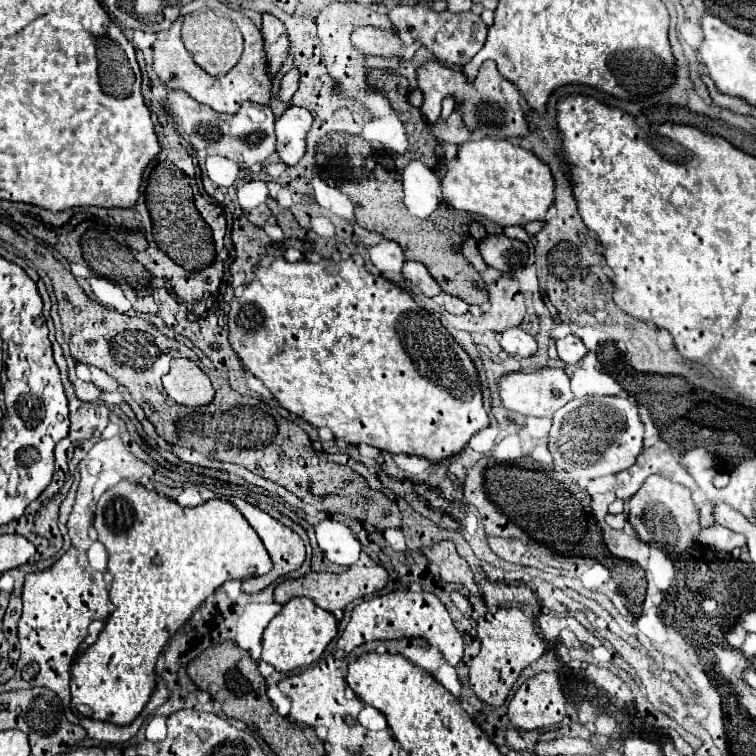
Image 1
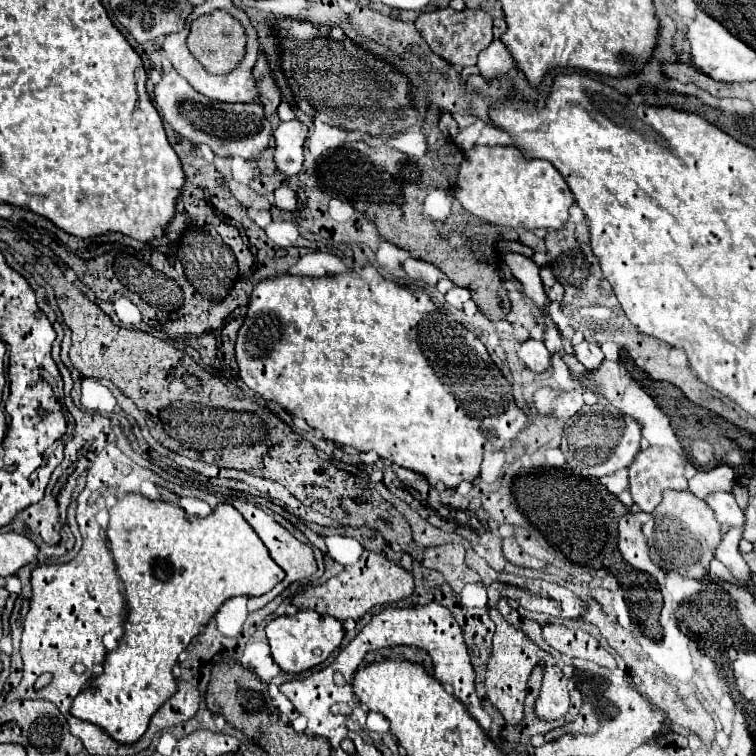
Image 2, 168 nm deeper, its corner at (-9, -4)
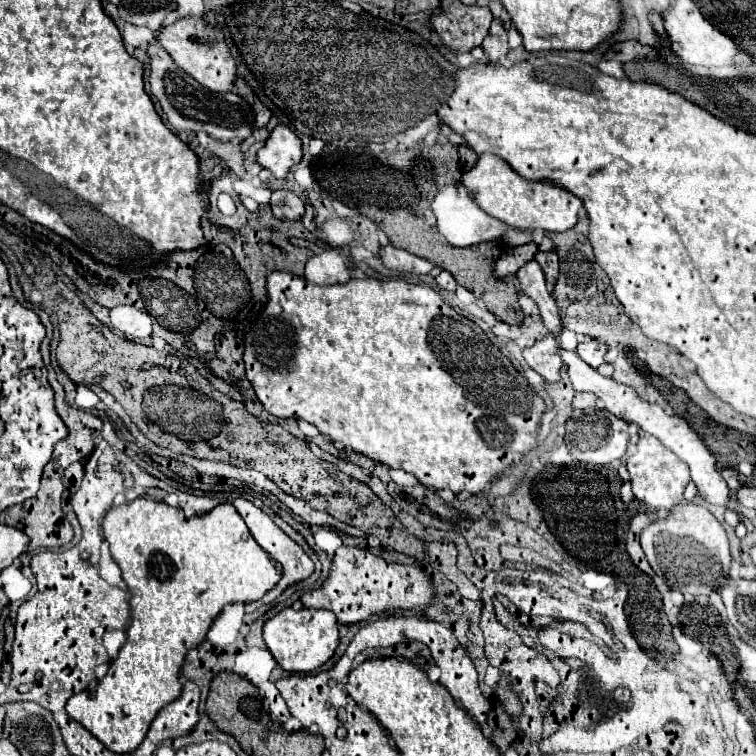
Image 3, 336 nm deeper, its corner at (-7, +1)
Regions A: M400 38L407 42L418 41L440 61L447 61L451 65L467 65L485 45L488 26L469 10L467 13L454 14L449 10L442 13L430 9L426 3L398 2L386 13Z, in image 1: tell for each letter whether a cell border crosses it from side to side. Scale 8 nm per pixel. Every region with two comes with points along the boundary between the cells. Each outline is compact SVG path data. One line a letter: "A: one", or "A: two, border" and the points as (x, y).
A: one

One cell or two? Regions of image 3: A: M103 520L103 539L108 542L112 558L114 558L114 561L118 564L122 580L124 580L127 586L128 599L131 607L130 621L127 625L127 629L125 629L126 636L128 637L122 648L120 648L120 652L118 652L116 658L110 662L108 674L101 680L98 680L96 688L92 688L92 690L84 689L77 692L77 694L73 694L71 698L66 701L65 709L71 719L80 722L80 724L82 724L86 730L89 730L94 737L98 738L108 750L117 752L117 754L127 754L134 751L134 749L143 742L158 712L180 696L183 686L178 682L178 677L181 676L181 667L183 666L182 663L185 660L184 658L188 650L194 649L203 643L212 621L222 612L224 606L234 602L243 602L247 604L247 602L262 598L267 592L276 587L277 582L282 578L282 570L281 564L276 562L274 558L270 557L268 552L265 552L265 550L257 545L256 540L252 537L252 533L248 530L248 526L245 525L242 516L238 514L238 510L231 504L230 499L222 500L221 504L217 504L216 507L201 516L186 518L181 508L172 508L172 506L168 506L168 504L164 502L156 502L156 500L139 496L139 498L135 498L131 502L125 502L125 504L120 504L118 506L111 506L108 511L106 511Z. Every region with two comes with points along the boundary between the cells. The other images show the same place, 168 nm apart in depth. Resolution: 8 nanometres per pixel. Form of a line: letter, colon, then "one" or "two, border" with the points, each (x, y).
A: one

